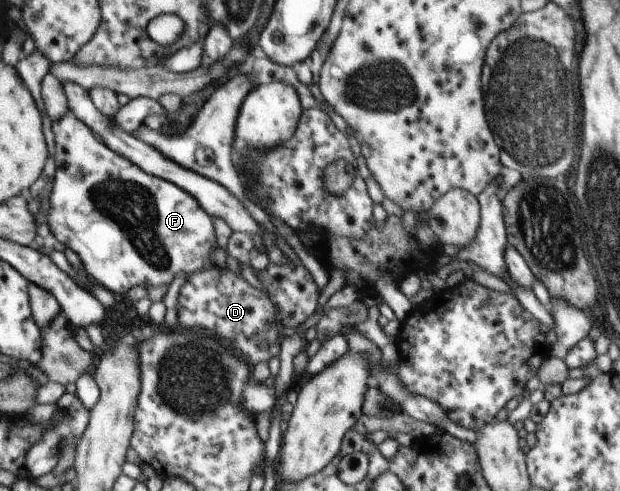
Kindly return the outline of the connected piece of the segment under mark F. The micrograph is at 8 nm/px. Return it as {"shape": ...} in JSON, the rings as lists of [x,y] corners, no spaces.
{"shape":[[[70,110],[61,120],[52,122],[52,131],[55,139],[55,155],[56,172],[53,180],[53,188],[50,192],[50,209],[48,210],[48,221],[50,231],[64,246],[69,249],[69,252],[74,252],[80,256],[82,267],[84,267],[88,277],[93,283],[101,286],[108,291],[118,294],[126,294],[126,291],[134,285],[168,285],[176,273],[191,274],[193,271],[209,268],[215,265],[211,261],[210,250],[216,246],[215,231],[211,217],[205,212],[200,204],[184,189],[179,188],[177,184],[170,183],[169,180],[150,177],[150,174],[143,172],[137,164],[133,164],[127,160],[125,156],[121,156],[113,149],[99,143],[92,135],[92,131],[86,124],[78,119],[78,116]]]}

